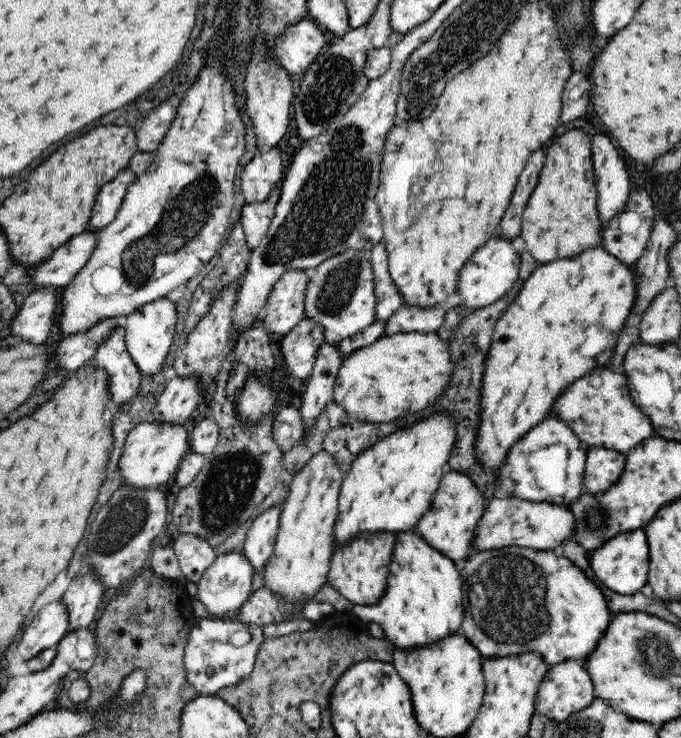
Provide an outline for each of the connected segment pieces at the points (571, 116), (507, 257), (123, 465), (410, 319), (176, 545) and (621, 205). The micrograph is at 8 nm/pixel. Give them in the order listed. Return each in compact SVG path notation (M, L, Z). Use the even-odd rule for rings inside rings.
M581 71L573 72L563 90L560 121L562 124L574 122L586 112L590 100L592 84Z
M492 235L490 240L483 244L468 262L462 266L458 274L458 288L456 293L462 298L464 306L471 311L484 308L500 301L519 277L520 255L512 245L510 239L502 239L498 235Z
M149 421L134 428L122 449L118 461L123 484L130 488L155 488L170 480L177 471L182 457L191 452L186 427L183 424Z
M404 304L392 317L386 321L386 335L420 332L437 333L443 325L444 308L440 305L430 309L418 309Z
M174 534L170 543L176 553L183 579L197 583L216 560L217 554L210 543L195 534Z
M592 136L591 151L598 186L598 210L602 222L608 222L625 210L630 198L630 176L618 148L614 148L608 136Z

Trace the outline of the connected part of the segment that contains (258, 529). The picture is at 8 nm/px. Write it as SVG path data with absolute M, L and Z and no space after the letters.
M278 502L266 512L262 512L254 519L254 522L251 522L247 530L242 553L253 566L257 579L260 578L268 558L272 556L279 531L279 514L282 505L283 502Z

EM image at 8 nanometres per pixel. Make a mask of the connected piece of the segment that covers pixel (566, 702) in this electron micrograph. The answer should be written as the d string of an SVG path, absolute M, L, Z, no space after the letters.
M566 660L552 665L540 683L535 700L535 712L560 722L571 714L584 710L594 700L594 683L583 662Z

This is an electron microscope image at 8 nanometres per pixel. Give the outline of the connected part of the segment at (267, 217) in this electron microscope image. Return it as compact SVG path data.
M285 177L276 184L276 190L264 202L246 204L241 208L240 221L247 245L251 249L260 244L269 229L269 224L275 215L275 206L277 205L284 179Z

